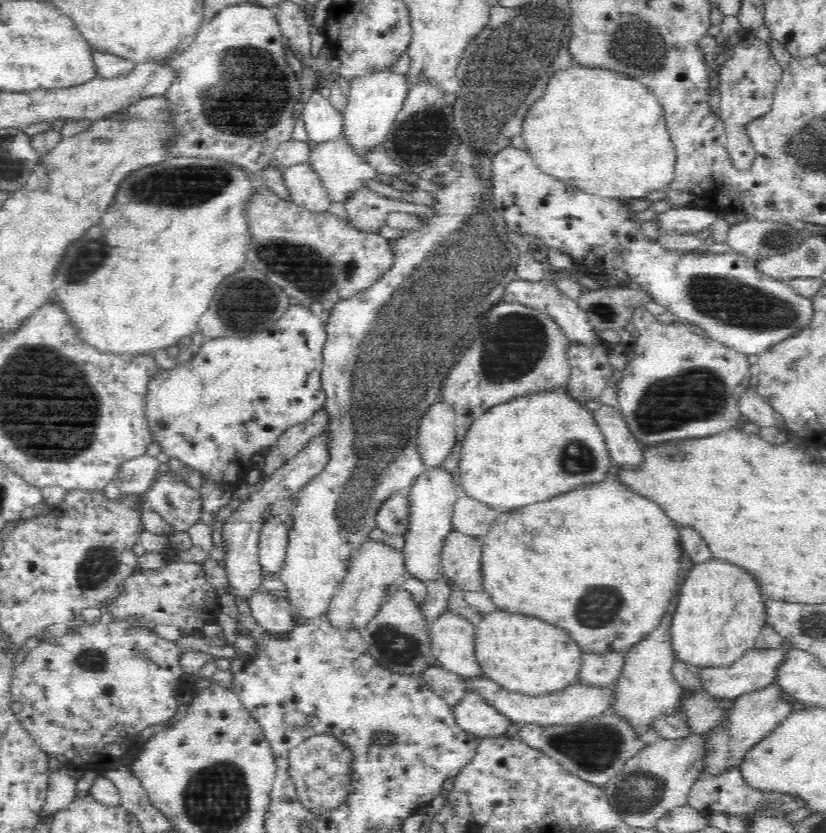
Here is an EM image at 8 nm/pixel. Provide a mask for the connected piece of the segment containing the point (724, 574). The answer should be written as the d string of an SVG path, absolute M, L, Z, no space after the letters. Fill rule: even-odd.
M710 558L708 562L694 564L690 574L686 576L682 590L680 590L680 602L678 602L674 618L672 618L672 648L678 659L690 663L695 667L721 667L731 665L745 650L752 649L756 637L767 625L764 596L760 594L758 582L754 576L746 570L742 570L736 564Z

